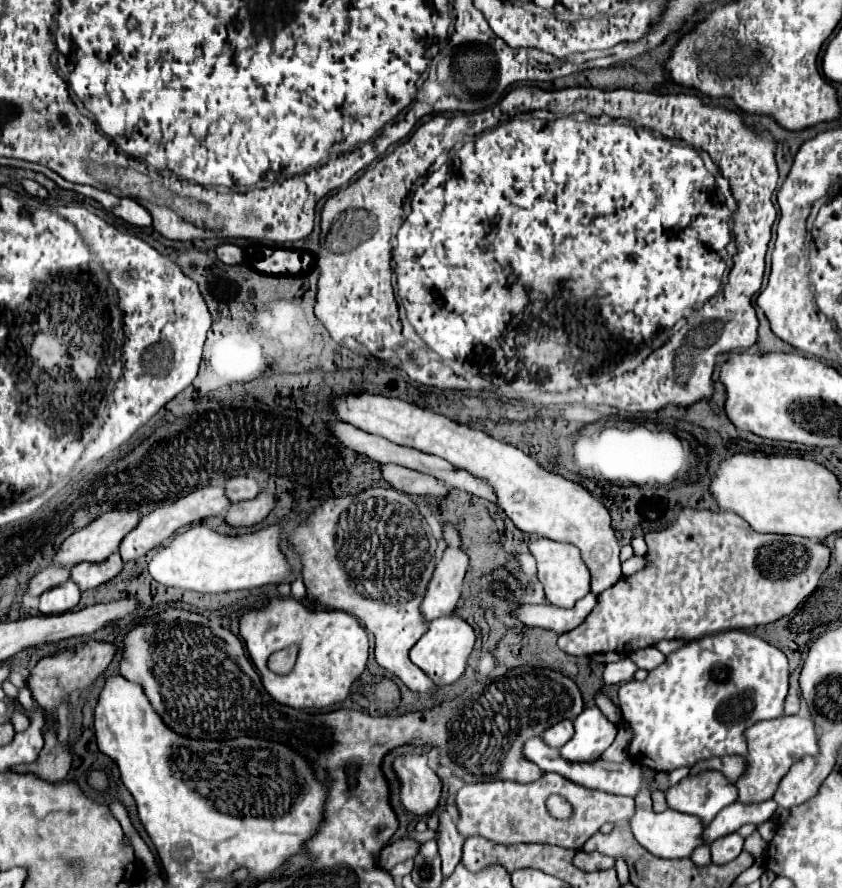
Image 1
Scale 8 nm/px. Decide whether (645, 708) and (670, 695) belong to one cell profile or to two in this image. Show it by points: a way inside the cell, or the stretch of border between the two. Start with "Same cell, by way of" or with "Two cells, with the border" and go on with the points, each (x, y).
Same cell, by way of (655, 696)

